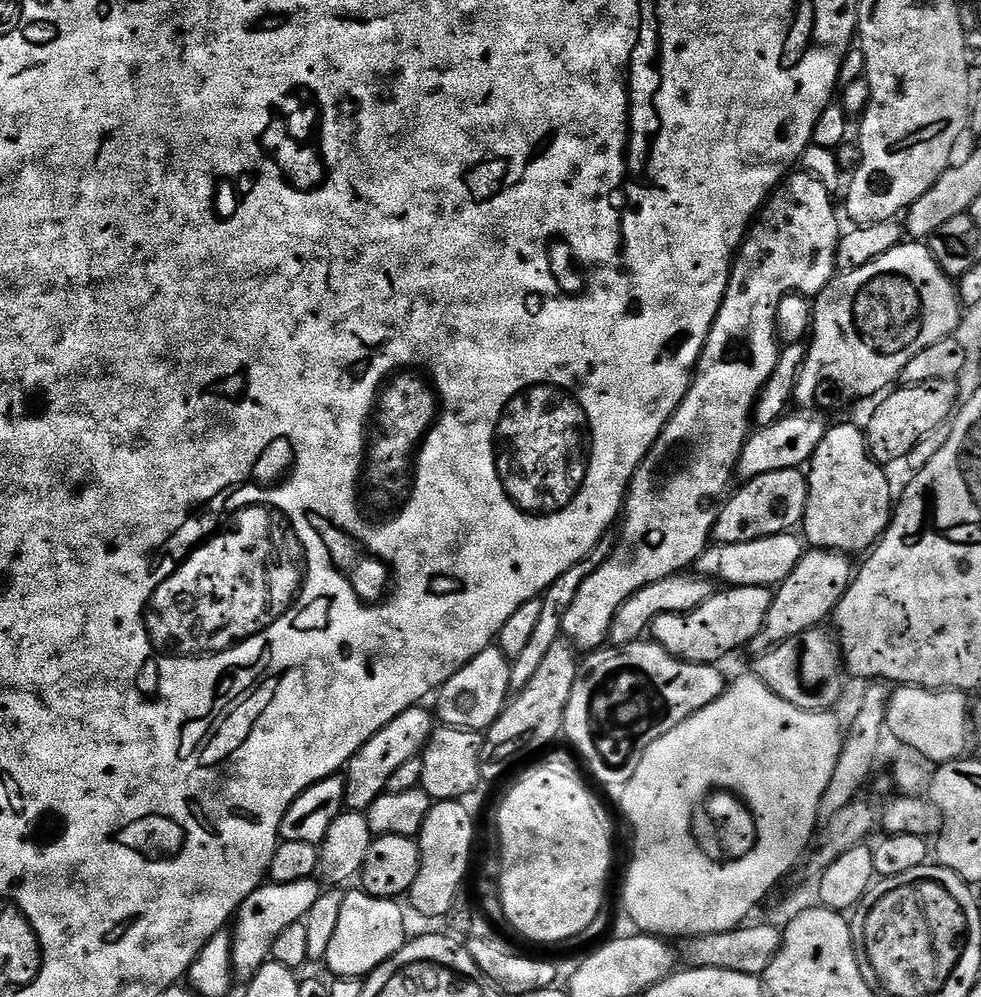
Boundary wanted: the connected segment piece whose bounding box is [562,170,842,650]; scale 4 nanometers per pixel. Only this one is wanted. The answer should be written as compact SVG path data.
M796 170L768 197L749 227L728 277L724 301L712 323L708 341L704 343L700 363L694 369L692 384L676 407L676 413L669 416L667 426L660 429L652 448L636 468L632 483L627 485L622 509L623 520L625 519L624 533L620 536L620 544L618 540L612 549L612 555L604 561L602 567L596 568L588 575L586 582L582 582L574 602L570 602L570 610L566 610L562 617L563 635L577 649L595 650L601 647L609 639L608 631L614 622L618 606L622 606L622 602L630 598L634 590L687 569L709 547L712 525L716 523L716 512L708 509L707 504L715 496L723 497L729 491L728 483L734 480L740 451L750 435L748 420L750 424L756 399L764 389L764 384L772 377L782 351L781 345L776 345L776 314L779 302L785 293L791 293L797 287L795 284L823 286L837 271L836 244L840 241L842 227L836 221L836 208L832 205L832 200L833 197L826 190L826 186L818 182L818 178L803 170Z

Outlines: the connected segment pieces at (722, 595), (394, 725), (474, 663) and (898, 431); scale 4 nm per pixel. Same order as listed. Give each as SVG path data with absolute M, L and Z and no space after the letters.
M762 584L732 586L726 591L717 591L706 602L689 612L667 612L652 622L651 639L684 660L701 662L719 661L719 656L751 643L764 628L764 619L772 605L774 595L771 587Z
M424 706L407 708L354 753L343 773L344 803L351 811L367 810L386 791L390 774L394 774L398 765L417 755L428 743L434 731L434 716L429 709L428 712Z
M489 646L466 666L462 666L440 685L436 696L435 715L441 725L450 728L487 730L496 721L498 714L502 714L504 705L510 699L513 691L510 686L510 670L512 669L509 657L498 646Z
M900 386L897 392L889 391L883 397L885 400L873 410L866 427L868 451L881 466L888 466L891 460L903 461L930 430L953 415L957 389L944 387L948 386Z

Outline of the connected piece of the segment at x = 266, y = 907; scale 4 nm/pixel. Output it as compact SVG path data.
M319 879L299 880L298 882L286 882L278 884L265 882L260 885L246 902L237 910L234 917L232 933L232 967L236 969L237 977L241 981L251 980L252 975L263 964L269 963L274 946L274 938L286 930L286 926L301 923L307 917L308 912L314 906L322 893L322 884Z

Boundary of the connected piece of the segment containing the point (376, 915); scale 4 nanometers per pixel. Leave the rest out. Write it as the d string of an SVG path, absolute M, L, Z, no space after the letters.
M357 890L343 897L341 914L334 936L324 960L333 977L367 977L384 960L389 960L406 942L404 936L404 912L395 899L386 896L371 896L368 892Z

